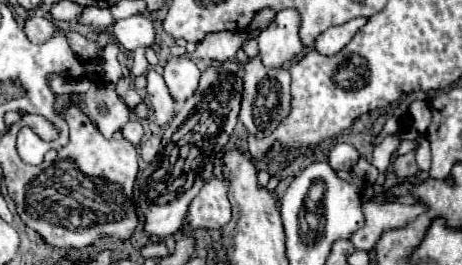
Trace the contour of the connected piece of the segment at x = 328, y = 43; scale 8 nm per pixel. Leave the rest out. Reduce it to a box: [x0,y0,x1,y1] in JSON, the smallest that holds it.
[316,17,368,55]

